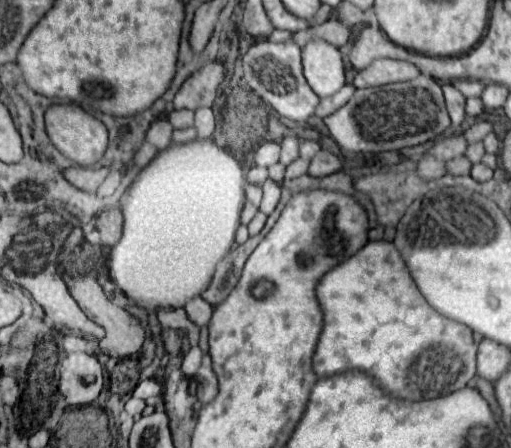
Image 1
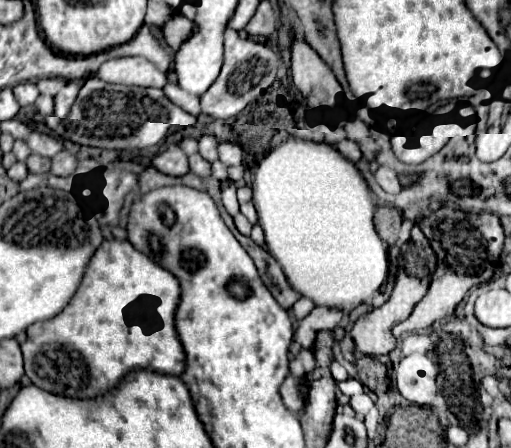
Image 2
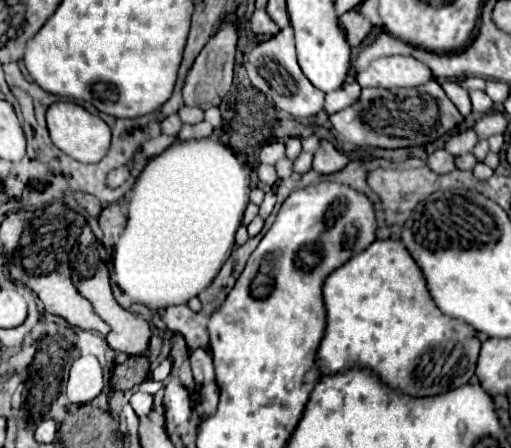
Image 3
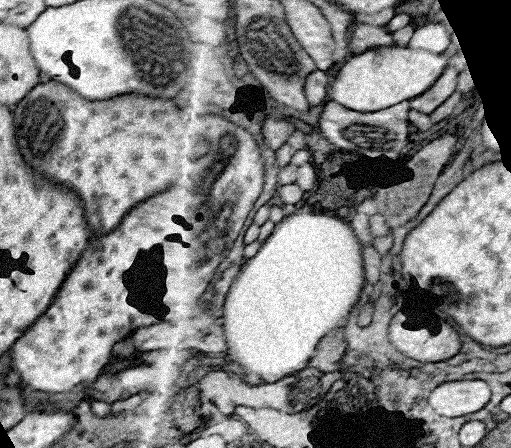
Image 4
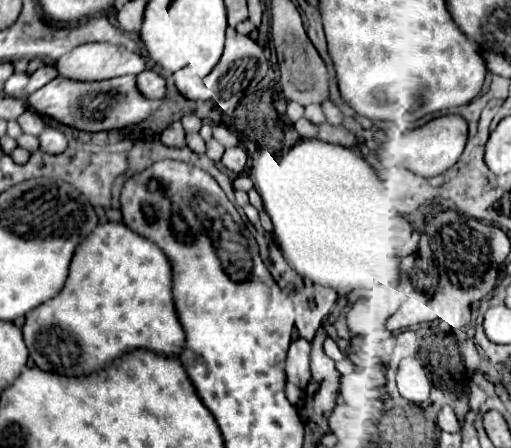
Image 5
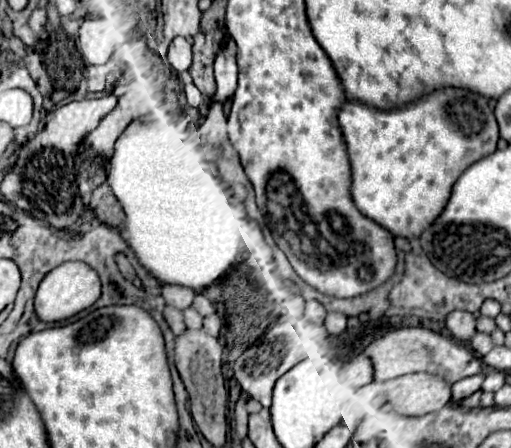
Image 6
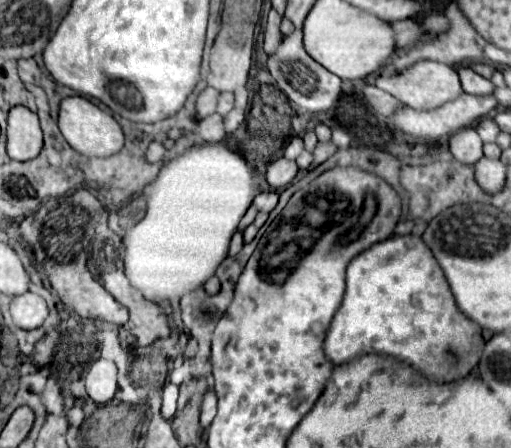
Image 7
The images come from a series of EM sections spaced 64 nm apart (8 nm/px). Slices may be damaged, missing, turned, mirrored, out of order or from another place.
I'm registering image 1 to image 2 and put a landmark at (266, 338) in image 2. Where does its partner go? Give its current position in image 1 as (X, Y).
(233, 338)

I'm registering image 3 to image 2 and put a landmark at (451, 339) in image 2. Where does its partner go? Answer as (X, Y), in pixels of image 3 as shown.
(48, 339)

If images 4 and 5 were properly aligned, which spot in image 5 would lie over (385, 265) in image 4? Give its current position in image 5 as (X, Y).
(359, 128)

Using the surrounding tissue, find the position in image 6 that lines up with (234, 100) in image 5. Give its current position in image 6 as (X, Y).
(265, 335)

